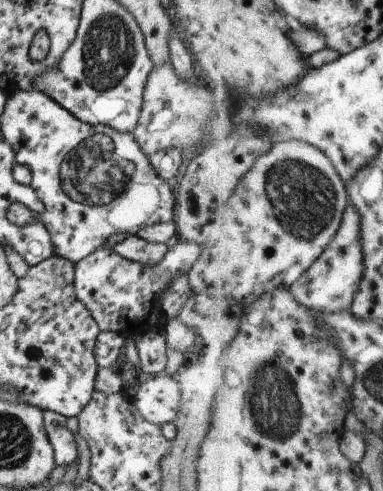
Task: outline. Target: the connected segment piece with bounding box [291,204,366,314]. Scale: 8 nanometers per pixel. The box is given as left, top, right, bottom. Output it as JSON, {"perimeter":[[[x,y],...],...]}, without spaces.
{"perimeter":[[[350,204],[345,213],[343,226],[335,236],[335,240],[291,290],[300,304],[320,312],[334,314],[342,310],[352,310],[356,296],[360,294],[364,274],[366,274],[366,256],[364,256],[362,214],[354,204]]]}

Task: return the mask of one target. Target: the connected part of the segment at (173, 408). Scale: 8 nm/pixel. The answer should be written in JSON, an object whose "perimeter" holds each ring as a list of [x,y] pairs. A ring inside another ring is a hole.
{"perimeter":[[[164,373],[138,383],[137,391],[130,394],[134,406],[150,423],[162,426],[172,423],[180,412],[182,392],[180,384]]]}

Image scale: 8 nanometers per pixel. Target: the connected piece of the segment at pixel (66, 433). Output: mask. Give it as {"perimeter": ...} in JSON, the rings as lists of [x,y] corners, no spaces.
{"perimeter":[[[43,411],[43,423],[55,452],[55,464],[57,466],[71,466],[78,459],[74,434],[66,426],[67,418],[52,412]]]}

